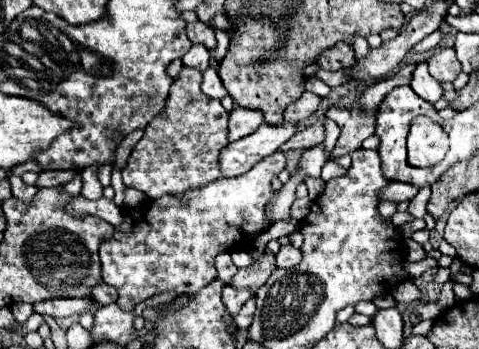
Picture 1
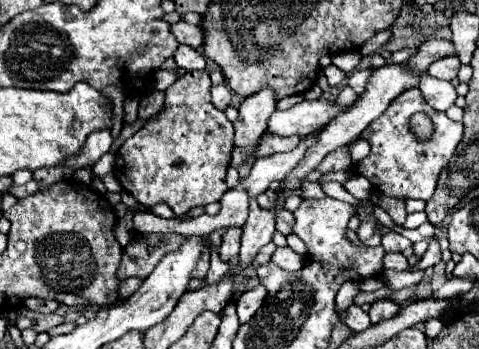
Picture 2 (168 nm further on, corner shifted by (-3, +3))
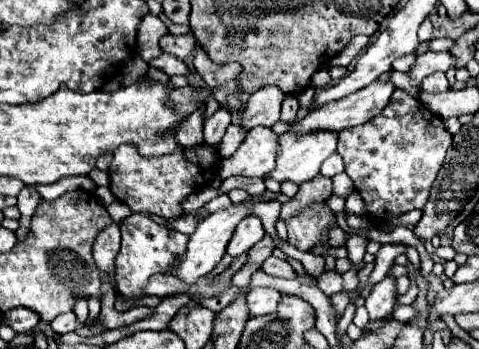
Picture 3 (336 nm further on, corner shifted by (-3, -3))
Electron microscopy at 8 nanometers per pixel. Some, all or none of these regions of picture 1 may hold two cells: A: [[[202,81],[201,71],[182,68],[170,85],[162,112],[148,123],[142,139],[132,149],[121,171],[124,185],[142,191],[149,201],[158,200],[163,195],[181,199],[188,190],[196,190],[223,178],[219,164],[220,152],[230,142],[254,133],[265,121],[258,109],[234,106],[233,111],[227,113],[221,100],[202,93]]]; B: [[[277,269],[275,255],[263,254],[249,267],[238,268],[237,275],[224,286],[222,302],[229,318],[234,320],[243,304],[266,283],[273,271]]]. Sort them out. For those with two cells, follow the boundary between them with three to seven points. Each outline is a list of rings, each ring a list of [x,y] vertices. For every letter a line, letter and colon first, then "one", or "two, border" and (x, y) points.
A: two, border (229, 113), (227, 131), (230, 141)
B: two, border (229, 285), (238, 290), (247, 288), (253, 295)

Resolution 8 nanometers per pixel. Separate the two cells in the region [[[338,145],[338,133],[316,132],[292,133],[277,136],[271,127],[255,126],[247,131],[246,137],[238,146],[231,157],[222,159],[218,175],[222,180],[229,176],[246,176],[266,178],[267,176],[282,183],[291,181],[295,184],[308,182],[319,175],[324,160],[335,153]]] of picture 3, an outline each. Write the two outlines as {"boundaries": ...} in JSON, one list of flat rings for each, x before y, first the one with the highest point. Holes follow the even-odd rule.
{"boundaries":[[[255,126,231,157,222,159,218,175,222,180,229,176,266,178,276,166,278,136,271,127]],[[288,131,286,134,281,134,281,136,278,136,278,157,276,159,276,166,268,176,280,183,289,180,300,185,302,182,308,182,319,175,321,165,324,160,335,153,337,145,338,133,316,132,302,135]]]}

